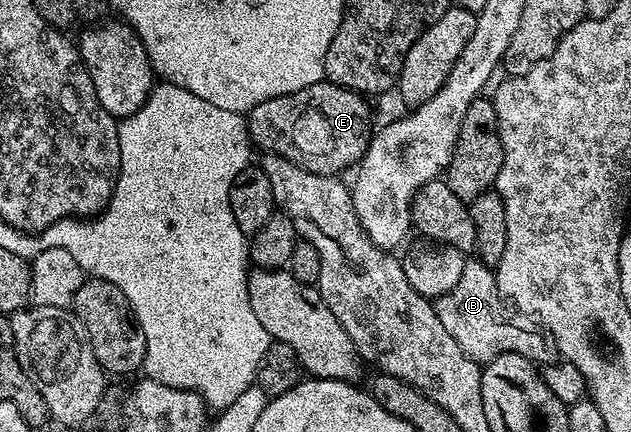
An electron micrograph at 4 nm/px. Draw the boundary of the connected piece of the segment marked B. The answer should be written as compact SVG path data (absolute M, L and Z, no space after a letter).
M477 259L465 262L460 281L433 302L444 331L456 339L460 351L472 360L485 363L505 353L519 353L539 367L559 360L558 349L532 319L520 315L498 293L498 279L491 266Z

